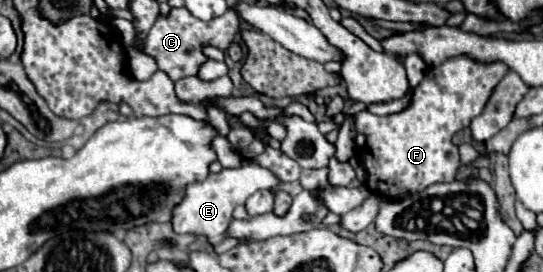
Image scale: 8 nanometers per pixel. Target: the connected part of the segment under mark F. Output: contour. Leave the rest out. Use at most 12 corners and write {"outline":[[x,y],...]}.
{"outline":[[504,62],[430,68],[406,110],[354,116],[374,196],[404,200],[460,168],[452,136]]}

